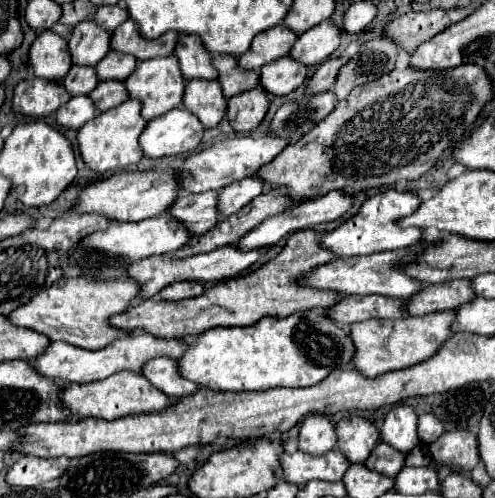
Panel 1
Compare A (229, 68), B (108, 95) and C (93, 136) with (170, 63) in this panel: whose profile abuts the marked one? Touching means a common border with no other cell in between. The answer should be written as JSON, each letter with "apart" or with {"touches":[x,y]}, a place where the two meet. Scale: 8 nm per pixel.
{"A":"apart","B":{"touches":[127,89]},"C":{"touches":[141,107]}}

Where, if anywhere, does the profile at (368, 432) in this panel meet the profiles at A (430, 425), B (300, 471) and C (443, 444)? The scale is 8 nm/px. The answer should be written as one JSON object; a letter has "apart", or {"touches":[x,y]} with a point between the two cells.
{"A":"apart","B":{"touches":[343,454]},"C":"apart"}

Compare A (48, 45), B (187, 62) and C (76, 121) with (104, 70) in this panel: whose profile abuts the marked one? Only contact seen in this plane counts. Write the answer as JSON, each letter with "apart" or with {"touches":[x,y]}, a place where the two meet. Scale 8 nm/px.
{"A":"apart","B":"apart","C":"apart"}

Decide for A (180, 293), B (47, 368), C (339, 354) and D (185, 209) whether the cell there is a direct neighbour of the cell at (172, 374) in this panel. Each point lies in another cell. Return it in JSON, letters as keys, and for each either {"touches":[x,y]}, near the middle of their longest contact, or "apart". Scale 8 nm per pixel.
{"A":"apart","B":{"touches":[156,357]},"C":{"touches":[185,377]},"D":"apart"}

